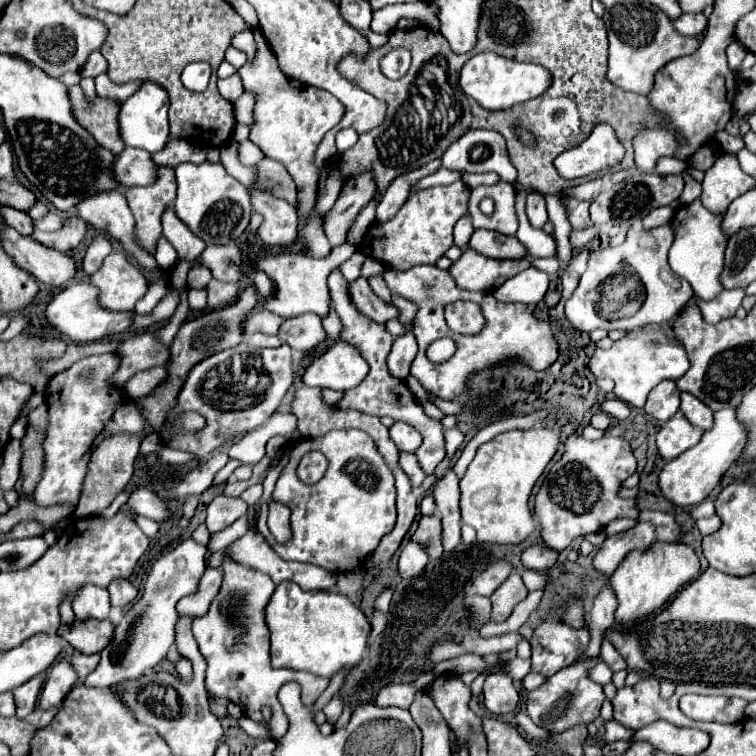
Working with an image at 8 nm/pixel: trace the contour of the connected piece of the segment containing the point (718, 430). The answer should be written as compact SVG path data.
M725 408L721 412L715 412L715 424L711 430L703 434L701 442L663 466L659 474L661 494L675 506L697 506L721 482L723 474L741 456L743 448L745 448L745 428L739 428L735 410Z

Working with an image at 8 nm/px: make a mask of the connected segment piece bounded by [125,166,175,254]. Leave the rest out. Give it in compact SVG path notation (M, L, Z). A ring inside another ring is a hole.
M159 166L157 184L145 188L129 188L125 192L129 208L137 222L139 244L155 254L155 242L161 236L161 212L175 200L175 172L173 168Z

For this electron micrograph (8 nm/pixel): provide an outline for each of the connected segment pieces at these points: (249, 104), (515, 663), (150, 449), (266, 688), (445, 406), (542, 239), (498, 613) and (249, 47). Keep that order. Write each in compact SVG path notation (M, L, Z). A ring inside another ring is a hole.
M245 92L235 102L235 118L237 118L237 122L253 124L253 106L255 106L255 96L249 94L249 92Z
M515 658L515 660L511 660L511 662L507 664L507 668L509 668L507 674L509 674L513 680L521 680L523 676L527 676L527 674L531 672L531 660Z
M149 434L149 436L145 436L145 440L141 442L139 454L141 454L141 456L149 456L149 454L157 454L159 450L161 450L159 434Z
M231 558L223 560L221 570L223 570L223 582L217 596L213 598L209 606L209 612L203 618L193 620L191 624L191 632L199 644L199 652L203 654L207 662L205 686L215 696L225 696L231 702L239 704L243 708L243 714L255 722L263 720L261 706L269 704L273 708L273 718L269 720L269 732L275 740L279 740L285 736L289 728L289 720L277 700L279 688L293 680L299 682L303 704L311 706L321 696L321 692L329 686L329 680L321 680L319 676L313 676L307 672L271 668L269 628L265 624L265 606L269 604L269 598L277 586L267 574L253 570L245 564L239 564ZM229 610L237 610L239 616L231 620Z
M435 396L435 406L439 406L445 414L457 414L457 412L461 412L465 408L465 404L461 404L461 402L455 402L455 400L447 402L447 400L441 400L437 396Z
M517 192L515 196L515 210L517 210L517 220L519 220L519 230L517 230L517 238L527 246L527 252L533 258L547 258L547 256L555 256L557 248L555 248L555 240L551 236L547 236L543 230L537 230L529 224L529 218L525 214L525 192Z
M511 572L509 578L493 592L491 596L491 622L505 622L513 608L527 596L527 588L519 576L519 572Z
M243 32L243 34L237 34L233 38L233 46L239 48L241 52L245 52L247 61L251 62L254 59L257 44L255 44L255 38L251 32Z

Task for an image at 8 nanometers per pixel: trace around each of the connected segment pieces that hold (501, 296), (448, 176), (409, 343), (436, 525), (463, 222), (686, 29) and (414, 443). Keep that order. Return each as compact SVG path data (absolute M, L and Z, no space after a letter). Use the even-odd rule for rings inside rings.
M535 266L519 272L511 280L507 280L501 288L495 290L495 298L499 302L523 302L523 304L537 304L549 286L549 276Z
M439 168L435 174L425 176L423 180L419 180L419 182L415 184L413 192L421 190L421 188L437 186L437 184L453 184L453 182L457 182L457 180L461 180L461 174L459 174L459 172L449 172L449 170L445 170L445 168Z
M407 332L403 336L397 336L393 340L393 348L389 352L389 370L393 372L393 376L405 380L411 368L411 362L415 360L417 354L417 340L413 336L413 332Z
M437 514L433 516L423 516L419 520L419 526L415 530L415 534L411 536L413 542L425 546L425 552L429 554L429 558L441 558L443 554L443 546L441 546L441 518Z
M467 215L455 224L455 246L459 246L465 252L469 248L471 234L473 234L473 226L471 226L471 220Z
M681 14L671 24L681 36L701 36L707 28L707 18L703 14Z
M395 422L389 428L389 436L401 452L415 452L421 444L421 434L407 422Z

